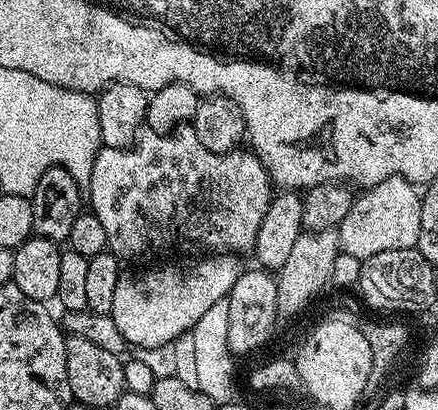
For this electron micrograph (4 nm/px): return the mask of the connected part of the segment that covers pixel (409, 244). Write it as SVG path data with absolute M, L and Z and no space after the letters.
M399 174L364 189L356 197L353 208L349 208L349 216L345 216L343 223L337 227L340 251L362 260L377 256L377 252L416 249L421 236L422 203L420 187Z

